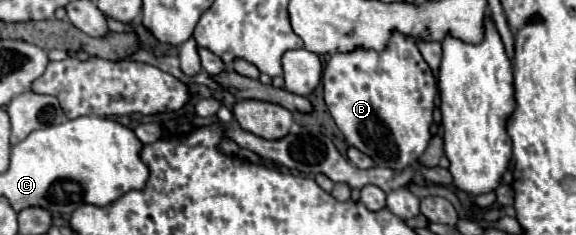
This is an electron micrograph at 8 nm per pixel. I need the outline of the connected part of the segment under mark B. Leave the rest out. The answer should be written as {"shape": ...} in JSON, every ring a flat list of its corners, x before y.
{"shape":[[399,31,391,33,391,39,383,51,373,49,353,49,349,53,333,53,325,63,323,71,323,89,325,103,333,115,339,131,345,135,345,141,365,155,373,157,377,167,405,169,405,165,415,165,419,155,427,149,431,141,431,123,435,109,435,75,421,57,417,41,411,35]]}

